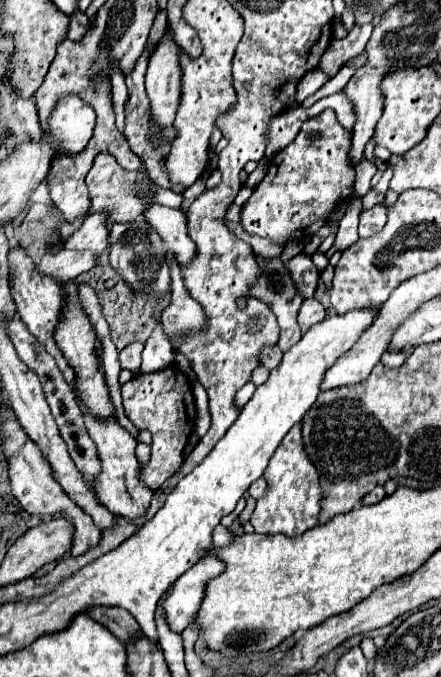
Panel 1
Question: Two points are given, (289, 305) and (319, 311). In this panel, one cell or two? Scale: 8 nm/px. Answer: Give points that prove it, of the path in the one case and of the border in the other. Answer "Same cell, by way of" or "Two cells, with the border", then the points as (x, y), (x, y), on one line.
Two cells, with the border (302, 333), (297, 318), (299, 308), (301, 307), (301, 304), (303, 303), (304, 299)

